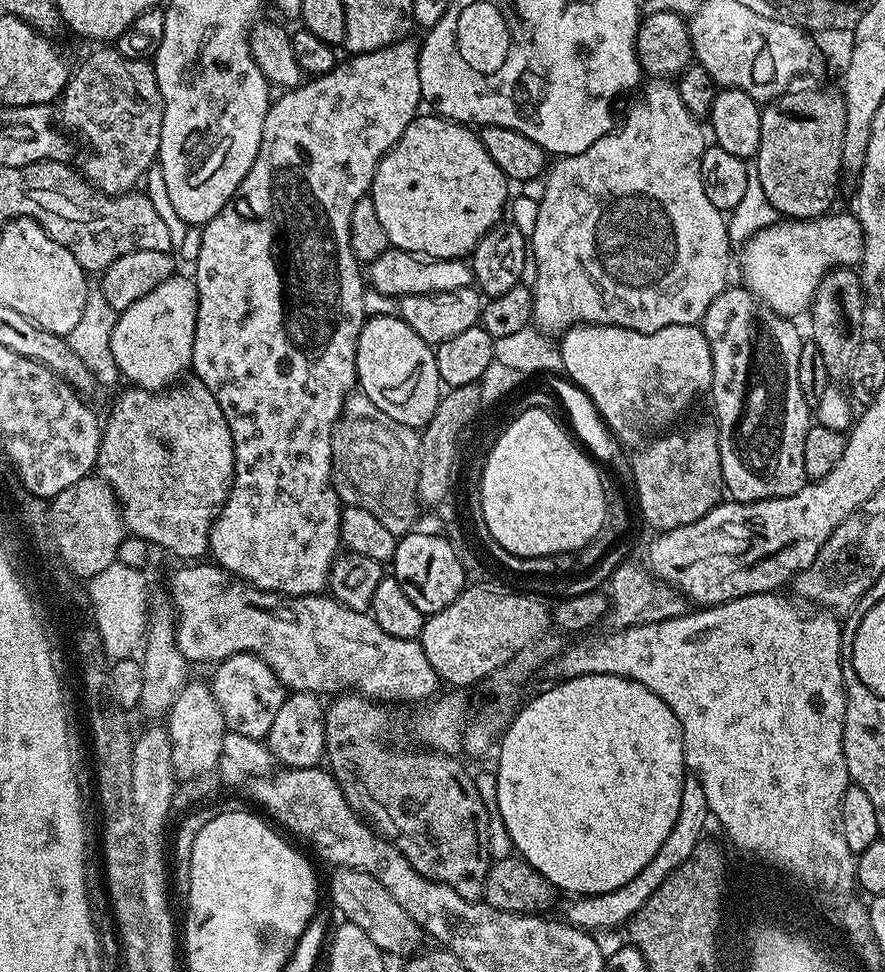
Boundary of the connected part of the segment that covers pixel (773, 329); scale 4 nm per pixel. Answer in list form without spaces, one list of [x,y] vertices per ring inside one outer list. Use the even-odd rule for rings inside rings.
[[[729,286],[725,288],[714,302],[710,302],[710,310],[706,310],[702,327],[706,338],[710,342],[710,354],[712,355],[712,386],[710,397],[716,407],[717,420],[714,421],[718,446],[720,447],[720,465],[722,466],[722,478],[727,495],[736,502],[750,500],[768,500],[771,496],[789,496],[806,483],[804,467],[802,466],[802,446],[806,443],[806,434],[810,427],[810,409],[806,398],[802,398],[802,386],[798,386],[798,358],[802,354],[802,346],[805,341],[800,337],[800,332],[795,328],[793,321],[786,316],[780,316],[774,310],[767,308],[754,293],[743,286]]]

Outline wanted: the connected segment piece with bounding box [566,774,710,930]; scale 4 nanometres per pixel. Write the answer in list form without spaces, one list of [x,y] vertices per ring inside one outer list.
[[[685,775],[682,806],[678,806],[678,822],[674,822],[674,830],[670,830],[670,835],[666,837],[666,842],[662,842],[658,854],[654,854],[654,858],[650,858],[650,862],[646,862],[646,866],[642,866],[642,870],[638,870],[638,874],[634,874],[634,878],[626,882],[626,886],[618,886],[618,890],[610,890],[606,894],[573,899],[573,904],[568,908],[567,923],[585,930],[619,929],[627,925],[632,915],[650,898],[650,894],[654,894],[654,890],[662,886],[664,879],[678,866],[682,866],[682,862],[690,856],[694,846],[700,844],[707,824],[710,824],[710,813],[706,802],[706,790],[702,790],[695,775]]]

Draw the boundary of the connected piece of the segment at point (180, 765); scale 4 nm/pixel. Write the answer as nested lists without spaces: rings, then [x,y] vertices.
[[[196,678],[189,679],[166,713],[166,727],[172,743],[172,765],[181,781],[215,772],[221,767],[219,764],[222,763],[224,755],[223,738],[226,729],[222,710],[212,693],[211,683],[204,681],[203,684]]]

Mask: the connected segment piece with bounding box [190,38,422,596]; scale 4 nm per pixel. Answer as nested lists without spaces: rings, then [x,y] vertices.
[[[405,38],[394,42],[390,46],[386,46],[382,50],[374,50],[373,52],[358,52],[347,57],[349,60],[337,63],[331,72],[324,72],[320,76],[313,76],[307,82],[301,83],[299,87],[289,88],[283,94],[271,101],[266,114],[266,122],[262,122],[262,142],[258,146],[258,154],[254,158],[254,162],[250,166],[250,170],[246,174],[246,178],[242,178],[242,182],[238,186],[238,190],[230,198],[230,202],[226,202],[226,206],[222,206],[222,210],[218,210],[218,214],[214,214],[214,218],[203,225],[200,236],[200,249],[196,252],[196,276],[194,275],[194,283],[196,293],[198,294],[198,318],[196,319],[196,329],[194,330],[194,342],[190,353],[190,368],[194,373],[195,379],[201,380],[206,386],[206,390],[210,390],[210,394],[214,394],[214,398],[218,398],[218,406],[222,406],[222,414],[226,414],[226,422],[230,426],[230,434],[234,442],[234,478],[232,479],[232,489],[228,492],[226,502],[220,508],[220,515],[216,517],[212,523],[210,530],[210,538],[208,539],[208,550],[211,559],[215,561],[219,567],[225,572],[235,576],[237,580],[245,580],[248,584],[252,584],[256,588],[261,588],[267,592],[280,592],[284,596],[315,596],[323,593],[328,586],[328,575],[330,574],[330,566],[334,562],[334,558],[341,551],[340,542],[340,513],[342,505],[338,494],[332,485],[332,451],[330,450],[330,438],[332,431],[336,425],[336,420],[340,416],[340,411],[344,405],[344,399],[348,397],[348,393],[357,387],[356,382],[356,351],[358,350],[358,334],[362,330],[366,315],[363,310],[363,294],[366,289],[366,276],[362,271],[360,261],[354,258],[354,254],[350,250],[350,214],[354,211],[354,206],[362,197],[369,195],[372,187],[372,179],[376,173],[376,167],[382,162],[382,158],[395,144],[398,138],[402,138],[402,134],[406,130],[406,126],[410,126],[410,122],[415,120],[422,108],[422,82],[418,78],[418,62],[420,61],[420,44],[412,41],[412,38]]]

